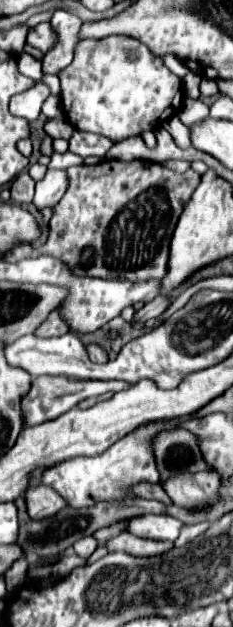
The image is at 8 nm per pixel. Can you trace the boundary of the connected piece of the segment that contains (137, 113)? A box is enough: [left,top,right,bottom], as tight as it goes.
[60,35,182,143]

